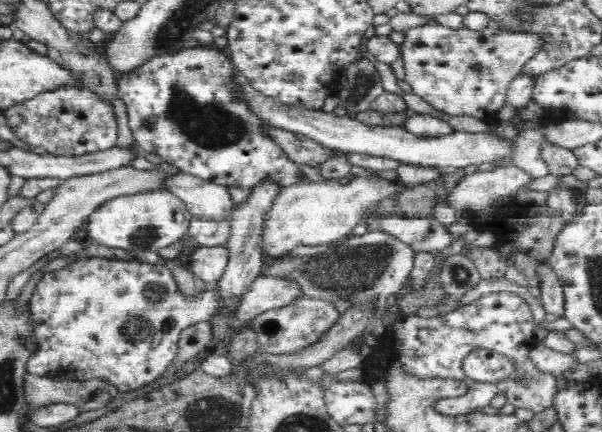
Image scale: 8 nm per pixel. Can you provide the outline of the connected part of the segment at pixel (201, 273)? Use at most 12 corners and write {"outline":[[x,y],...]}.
{"outline":[[196,245],[178,264],[209,284],[225,273],[227,247]]}

